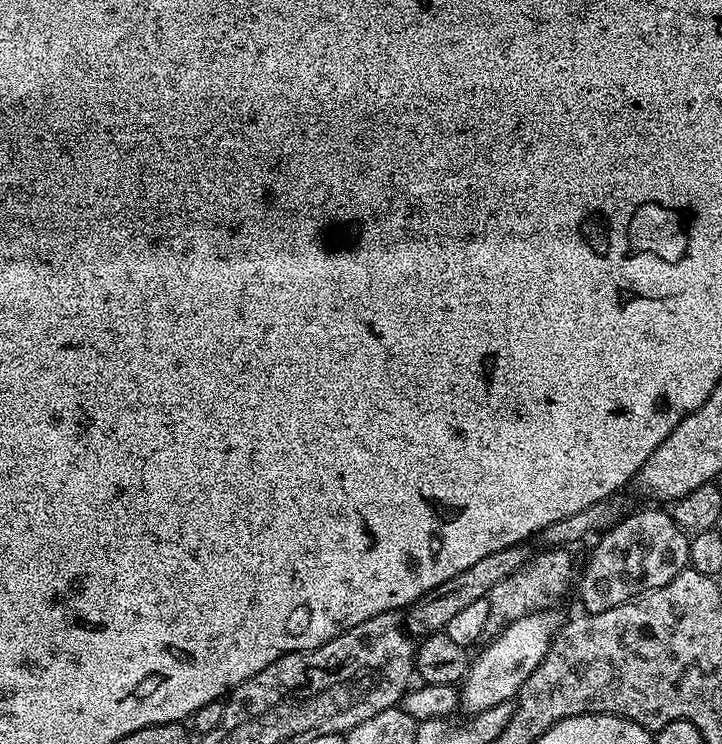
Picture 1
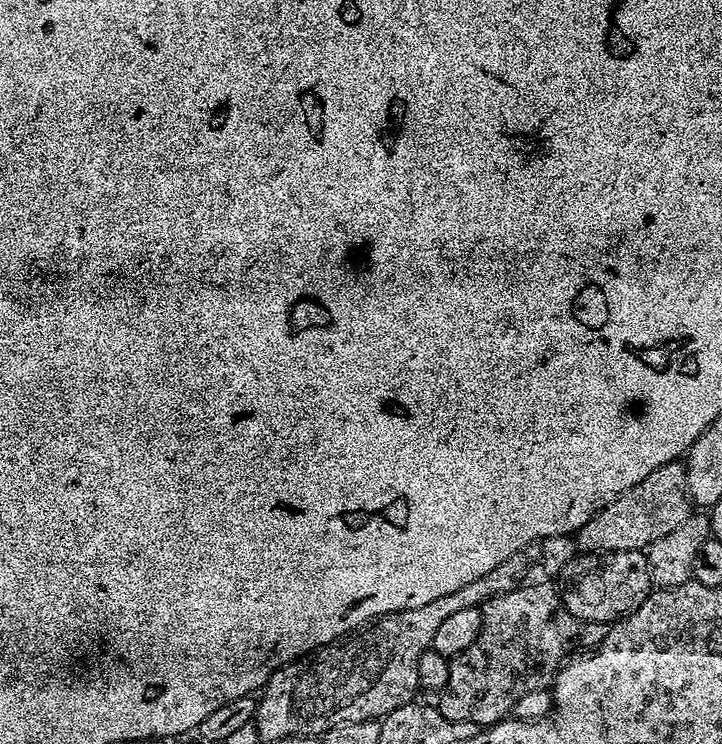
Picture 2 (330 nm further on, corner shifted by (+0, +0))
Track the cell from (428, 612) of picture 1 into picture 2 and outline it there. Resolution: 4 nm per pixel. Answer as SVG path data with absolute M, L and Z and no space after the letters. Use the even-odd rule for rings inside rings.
M672 460L666 466L658 466L658 470L654 470L654 474L646 474L646 478L642 482L638 482L638 486L630 486L630 490L626 490L618 498L614 498L614 502L610 502L602 510L598 510L598 514L594 514L594 518L590 518L590 522L583 524L580 531L575 533L576 547L584 554L647 550L654 542L658 542L658 538L666 538L666 534L670 534L670 530L682 526L682 522L686 522L686 518L693 515L693 512L694 505L688 496L685 465L680 460Z

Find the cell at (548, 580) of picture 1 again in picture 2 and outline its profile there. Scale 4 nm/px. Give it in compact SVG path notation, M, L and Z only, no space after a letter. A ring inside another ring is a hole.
M552 582L490 598L480 613L482 630L474 646L451 657L450 678L438 693L438 707L443 716L454 722L474 722L477 726L491 726L505 719L528 691L551 685L574 650L595 648L606 631L603 624L572 616Z

